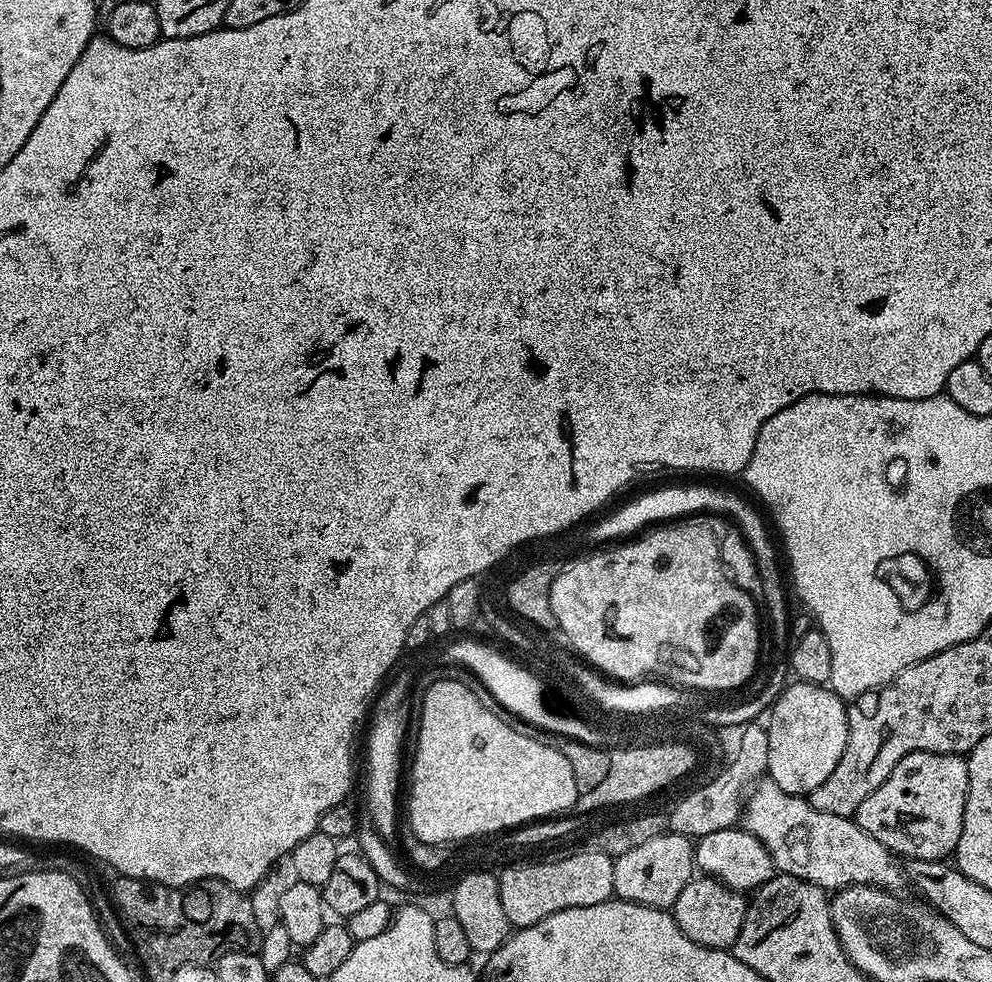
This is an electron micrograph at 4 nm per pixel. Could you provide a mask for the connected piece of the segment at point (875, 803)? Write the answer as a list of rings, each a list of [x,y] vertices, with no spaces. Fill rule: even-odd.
[[[911,752],[890,770],[890,778],[858,806],[854,817],[870,838],[878,838],[897,857],[942,860],[951,857],[962,834],[968,793],[968,762],[951,752]]]

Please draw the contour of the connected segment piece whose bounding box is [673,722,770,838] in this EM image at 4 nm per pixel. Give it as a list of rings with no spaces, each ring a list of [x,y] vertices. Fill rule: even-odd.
[[[753,722],[746,724],[745,728],[746,736],[742,738],[740,746],[735,750],[735,755],[728,762],[728,768],[722,769],[709,784],[704,784],[693,792],[683,793],[679,797],[680,806],[673,817],[673,824],[679,829],[678,834],[699,838],[706,834],[714,834],[718,830],[735,828],[741,823],[750,785],[759,781],[767,773],[770,754],[767,727],[763,723]]]

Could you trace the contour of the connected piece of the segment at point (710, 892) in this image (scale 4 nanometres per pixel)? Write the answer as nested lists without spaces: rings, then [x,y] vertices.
[[[700,874],[688,883],[682,894],[678,894],[670,911],[676,917],[676,925],[684,931],[686,938],[698,942],[703,948],[728,950],[738,938],[738,930],[742,930],[748,905],[745,893],[726,887],[712,876]]]

